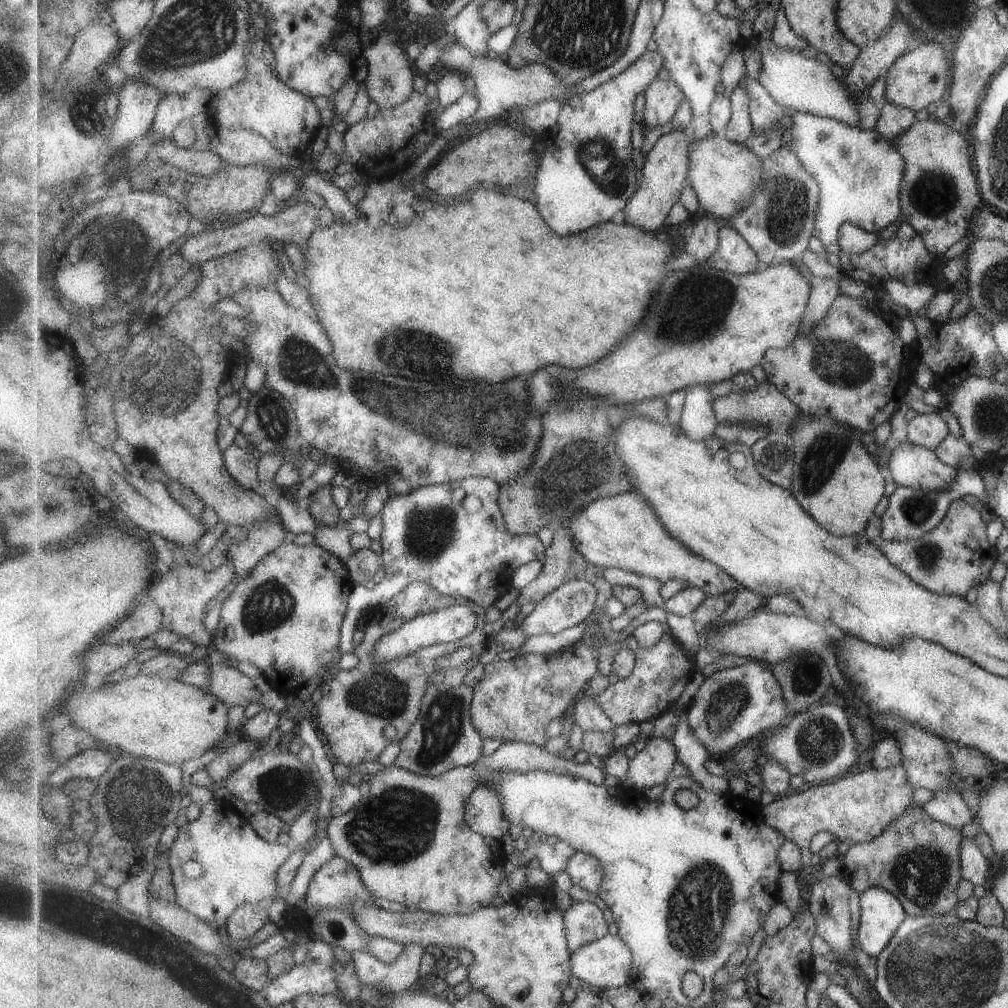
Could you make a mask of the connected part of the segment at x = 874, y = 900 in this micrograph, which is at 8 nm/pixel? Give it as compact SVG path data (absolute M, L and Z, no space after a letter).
M881 887L868 888L859 898L858 944L865 954L877 958L909 914L897 896Z

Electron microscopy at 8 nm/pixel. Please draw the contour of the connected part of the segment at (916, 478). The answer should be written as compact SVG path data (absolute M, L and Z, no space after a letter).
M908 440L891 450L888 470L898 487L938 491L956 479L957 468L939 460L933 449Z

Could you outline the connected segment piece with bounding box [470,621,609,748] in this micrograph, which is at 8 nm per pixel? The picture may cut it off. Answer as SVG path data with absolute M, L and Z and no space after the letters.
M599 621L584 630L581 638L572 645L561 648L550 655L536 655L527 653L519 655L509 661L495 659L485 665L483 680L474 688L471 705L471 716L475 728L484 738L499 741L519 741L545 748L548 740L547 726L555 718L563 718L563 714L575 705L579 692L599 672L599 657L601 647L607 644L606 633L609 632L606 621Z

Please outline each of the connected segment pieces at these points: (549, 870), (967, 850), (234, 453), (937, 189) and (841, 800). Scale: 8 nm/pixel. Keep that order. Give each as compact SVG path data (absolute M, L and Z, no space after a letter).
M557 840L556 843L537 841L536 843L527 843L527 848L522 851L522 862L527 864L529 860L537 858L542 870L549 876L555 878L561 871L566 870L573 856L578 850L568 842Z
M962 838L960 855L960 875L966 881L971 882L974 886L985 886L985 878L987 878L987 860L983 858L984 853L976 845L971 838Z
M231 445L224 451L224 461L232 477L247 488L256 490L260 484L258 479L258 460L243 448Z
M915 121L901 136L894 140L894 144L904 156L906 167L904 182L902 184L902 209L903 220L912 224L917 232L924 237L925 244L933 256L943 254L953 242L961 240L967 232L969 218L975 215L979 206L979 194L977 194L977 182L971 166L969 166L969 144L949 126L945 121Z
M902 762L888 769L871 768L854 774L849 772L818 787L774 797L771 804L765 806L765 824L782 832L788 840L802 848L802 868L807 868L817 863L809 852L809 842L817 832L833 834L837 844L847 840L853 846L873 840L909 807L919 806L913 800L915 789L909 784L908 772Z

